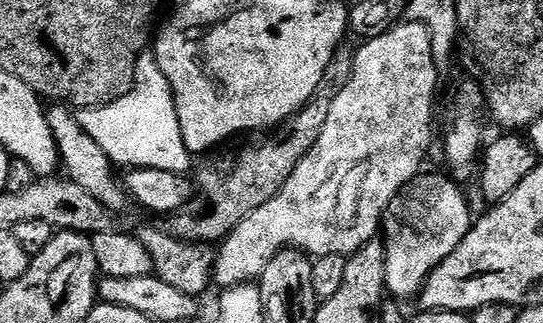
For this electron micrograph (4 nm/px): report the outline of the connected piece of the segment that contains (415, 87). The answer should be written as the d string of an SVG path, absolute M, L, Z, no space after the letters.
M406 20L391 31L387 31L387 35L379 35L379 39L366 41L360 47L362 49L358 48L353 55L351 79L347 79L347 87L343 87L343 91L339 91L335 103L331 103L331 112L327 114L327 123L323 127L323 132L319 134L315 147L311 147L311 151L303 159L303 163L299 163L299 167L295 167L291 179L287 179L287 183L283 183L283 191L279 191L279 195L275 195L275 199L263 203L263 207L259 207L259 211L251 211L251 215L247 215L247 219L243 219L243 223L239 223L239 227L235 227L225 236L224 241L220 242L213 262L213 281L221 284L222 290L256 282L263 275L263 271L267 271L267 263L271 263L271 259L275 259L285 249L296 249L313 259L323 255L345 257L356 253L358 249L363 248L378 236L383 225L385 208L393 204L395 195L400 193L405 186L410 185L412 181L416 181L422 172L421 164L424 163L425 156L429 153L429 139L432 135L434 138L435 135L433 100L437 97L437 76L439 76L438 67L433 62L433 48L429 32L425 30L424 25L418 24L417 21Z

